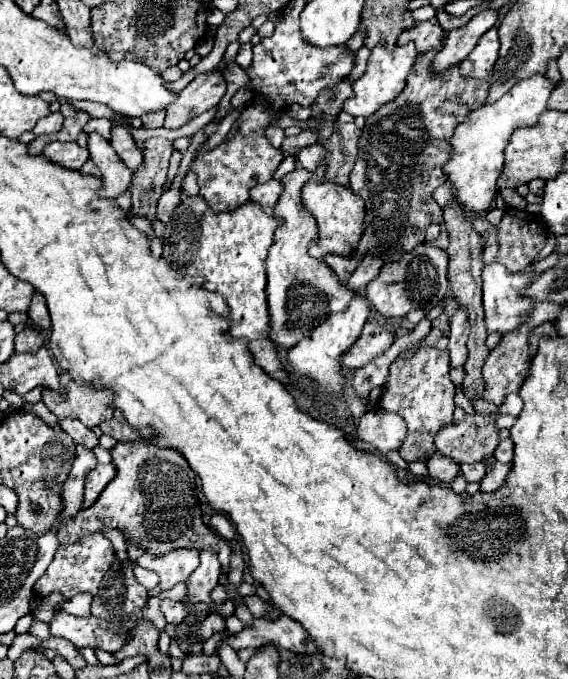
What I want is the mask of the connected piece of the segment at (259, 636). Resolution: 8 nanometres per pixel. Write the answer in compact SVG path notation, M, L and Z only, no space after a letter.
M282 615L276 621L254 619L248 627L244 627L236 635L230 635L224 643L228 643L234 651L274 643L276 647L288 649L294 653L318 653L314 643L308 639L306 631L286 615Z

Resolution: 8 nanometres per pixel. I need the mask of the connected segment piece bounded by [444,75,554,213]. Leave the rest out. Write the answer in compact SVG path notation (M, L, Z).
M534 75L514 85L502 99L492 105L484 105L472 111L466 121L456 127L452 143L452 159L444 165L444 173L454 187L456 201L472 213L484 213L496 195L496 179L504 167L504 149L510 135L522 125L536 125L536 119L546 111L546 101L552 93L552 85L546 75Z

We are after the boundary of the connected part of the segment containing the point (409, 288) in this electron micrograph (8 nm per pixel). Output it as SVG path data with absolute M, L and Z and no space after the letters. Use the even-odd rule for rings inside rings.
M422 243L414 247L410 253L404 253L400 261L386 263L380 275L364 289L366 299L384 317L404 317L410 309L430 311L446 297L448 291L446 267L448 267L446 251Z

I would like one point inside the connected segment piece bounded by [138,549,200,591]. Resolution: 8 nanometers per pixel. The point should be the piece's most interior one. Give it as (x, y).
(175, 567)

